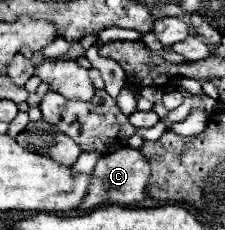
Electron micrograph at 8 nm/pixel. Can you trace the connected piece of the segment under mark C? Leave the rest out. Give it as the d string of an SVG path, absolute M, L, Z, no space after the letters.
M123 146L103 158L99 158L93 174L91 174L91 188L87 192L87 200L83 200L81 208L83 210L93 210L97 206L103 204L121 204L121 206L131 206L137 204L141 200L145 200L147 192L147 182L149 182L151 170L149 170L149 162L147 158L141 156L139 150L131 148L131 146Z

